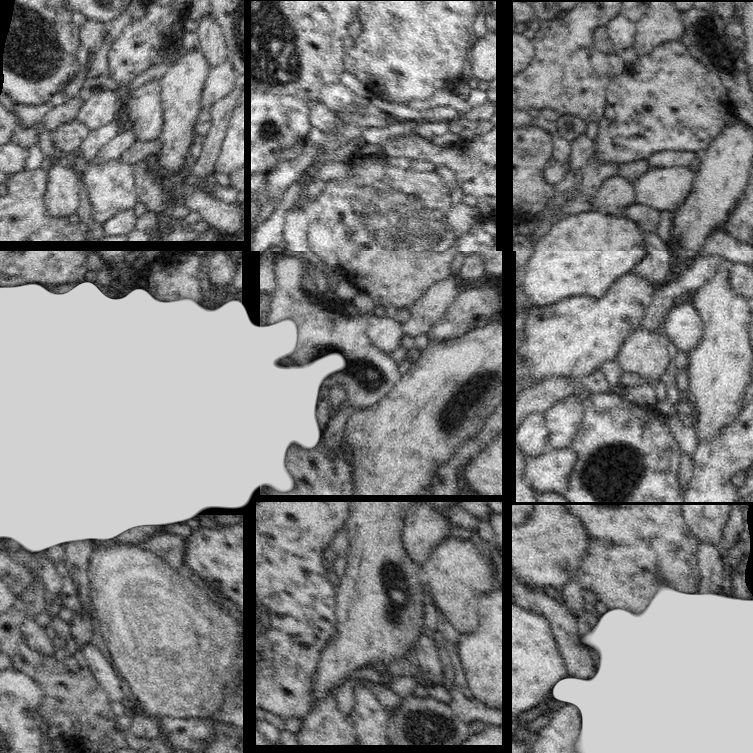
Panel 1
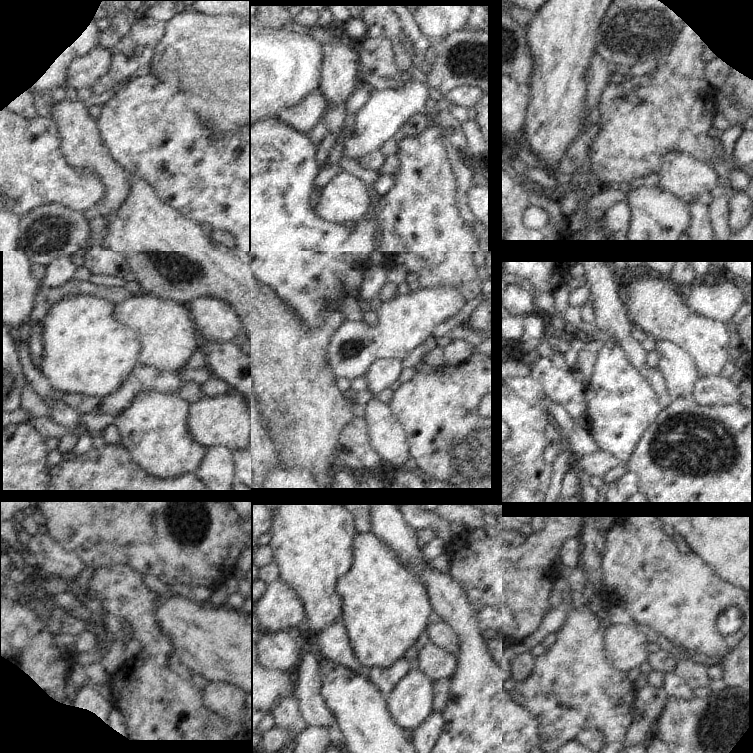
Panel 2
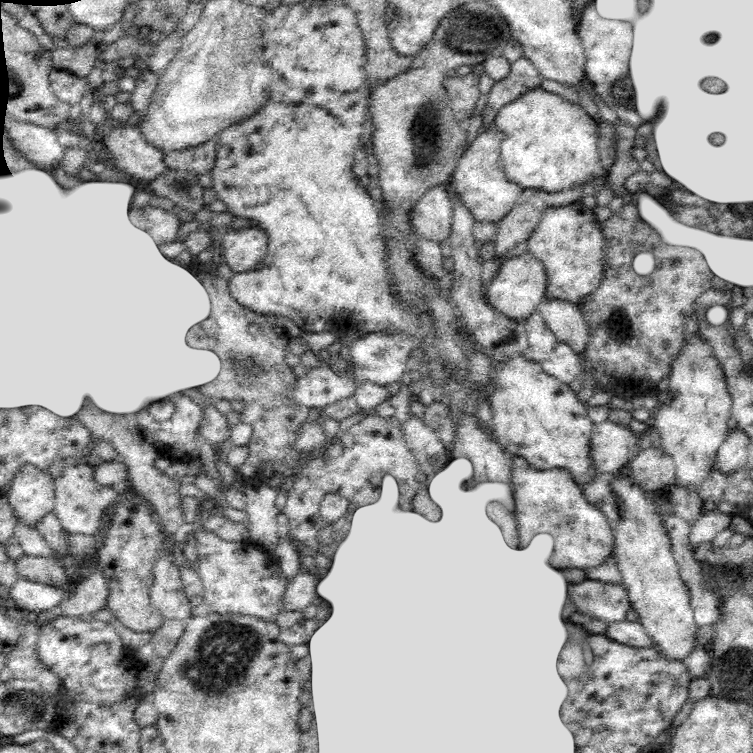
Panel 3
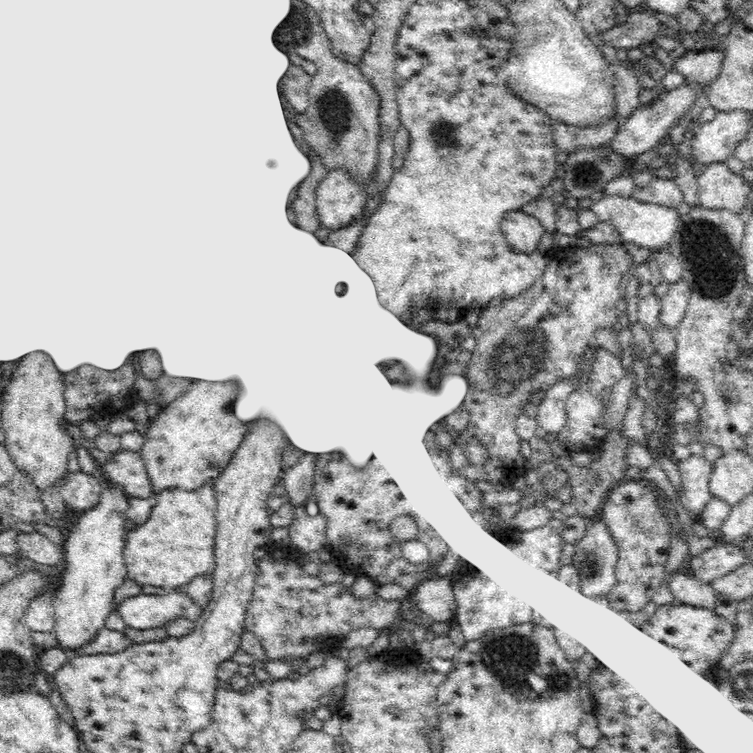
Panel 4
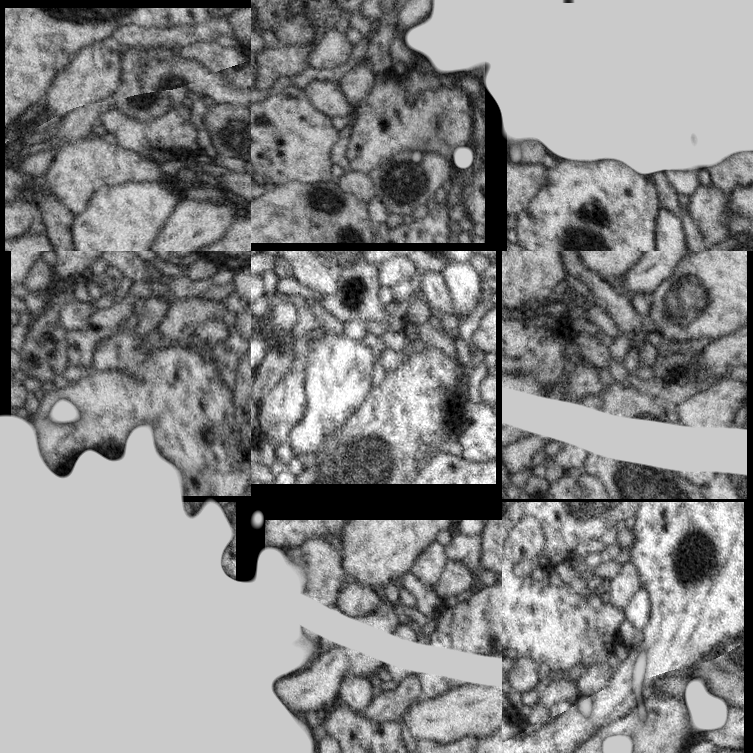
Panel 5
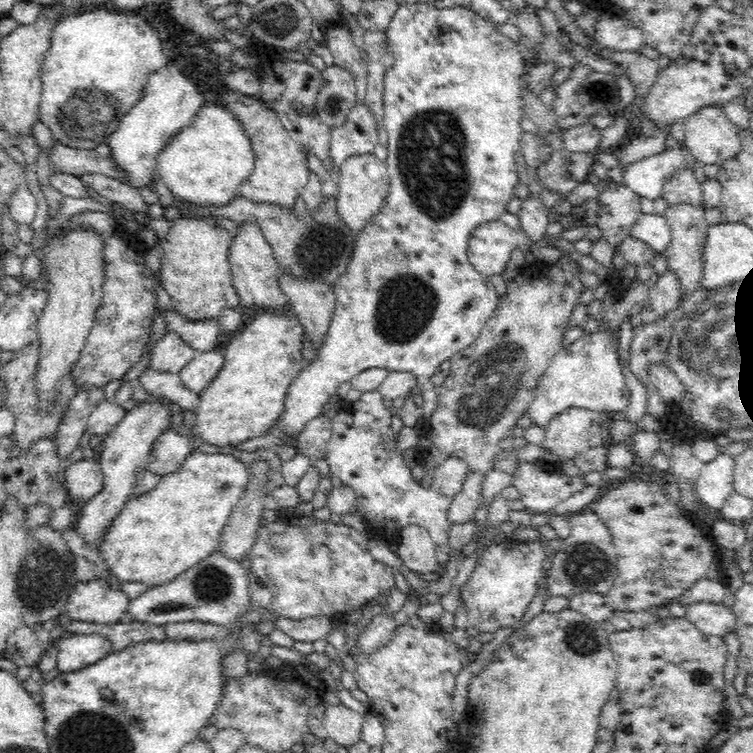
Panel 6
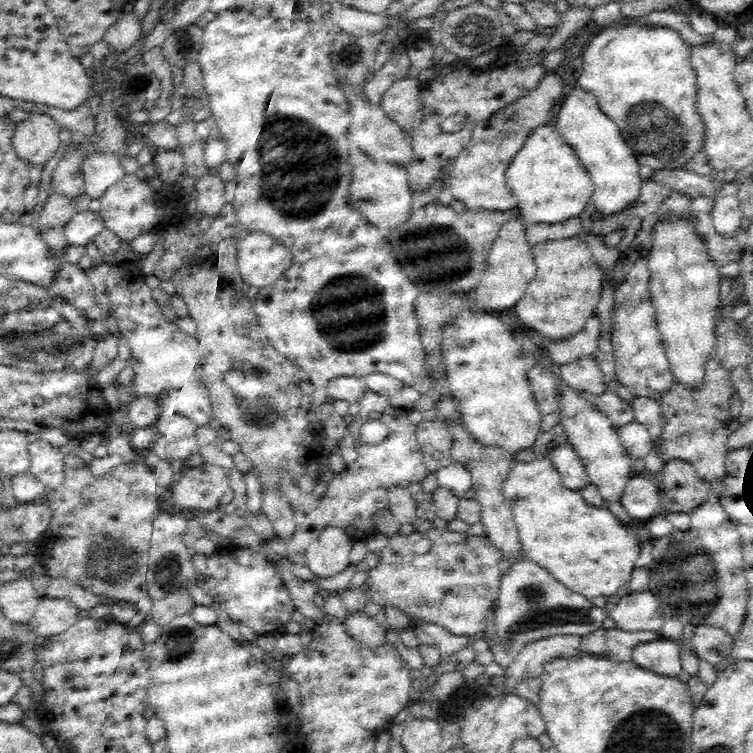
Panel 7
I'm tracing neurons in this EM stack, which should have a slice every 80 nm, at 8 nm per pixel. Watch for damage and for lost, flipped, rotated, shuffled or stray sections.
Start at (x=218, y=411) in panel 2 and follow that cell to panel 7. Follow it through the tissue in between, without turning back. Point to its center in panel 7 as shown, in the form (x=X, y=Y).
(x=509, y=267)

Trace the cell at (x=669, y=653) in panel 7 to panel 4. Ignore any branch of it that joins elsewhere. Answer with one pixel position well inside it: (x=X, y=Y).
(x=109, y=641)

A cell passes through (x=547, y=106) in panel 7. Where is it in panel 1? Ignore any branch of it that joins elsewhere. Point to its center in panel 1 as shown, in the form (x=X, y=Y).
(x=455, y=572)

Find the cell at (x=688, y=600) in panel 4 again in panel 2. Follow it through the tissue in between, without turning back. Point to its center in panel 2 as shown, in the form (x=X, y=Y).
(x=721, y=303)

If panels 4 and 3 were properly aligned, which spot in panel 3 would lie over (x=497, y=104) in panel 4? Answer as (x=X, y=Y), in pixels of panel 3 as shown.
(x=265, y=114)

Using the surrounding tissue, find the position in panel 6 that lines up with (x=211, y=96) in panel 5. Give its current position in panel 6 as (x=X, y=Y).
(x=320, y=41)

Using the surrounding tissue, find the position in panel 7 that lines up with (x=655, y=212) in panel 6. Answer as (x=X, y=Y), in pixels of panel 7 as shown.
(x=87, y=208)

